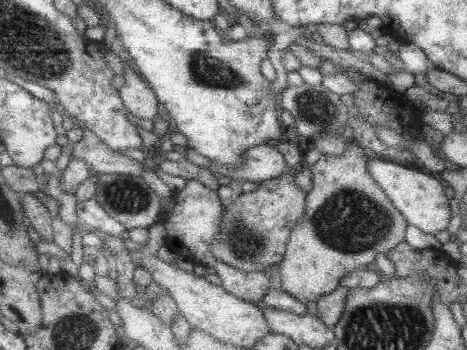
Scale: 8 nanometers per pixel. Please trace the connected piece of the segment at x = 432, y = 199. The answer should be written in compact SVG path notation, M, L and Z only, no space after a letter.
M375 155L369 156L367 171L408 225L416 226L421 232L430 235L446 230L451 217L448 199L444 197L445 184L442 181L428 175L428 171L420 166L409 168Z

